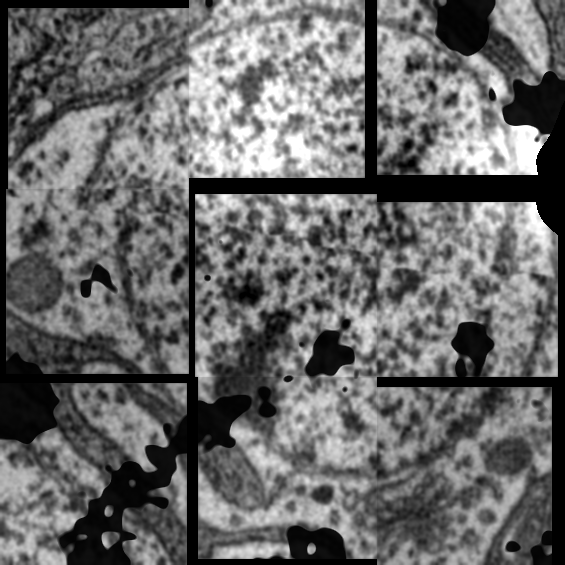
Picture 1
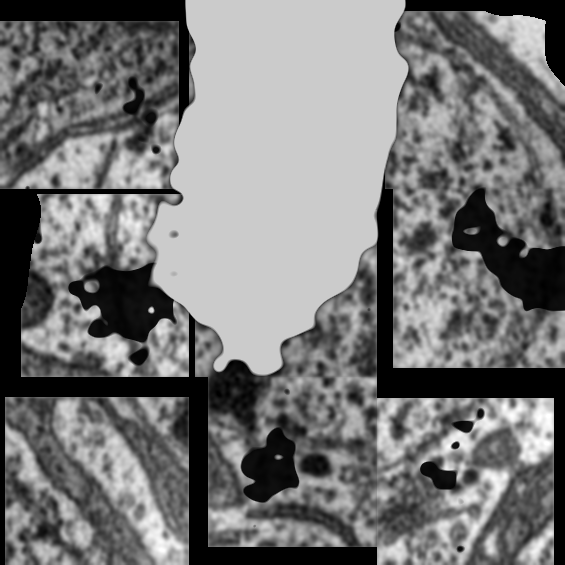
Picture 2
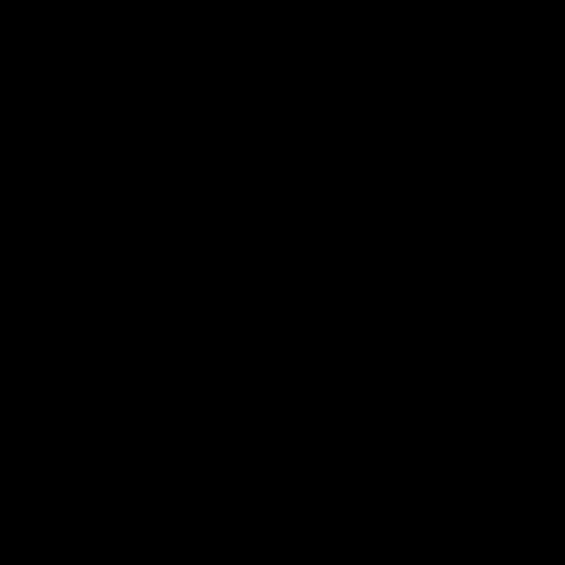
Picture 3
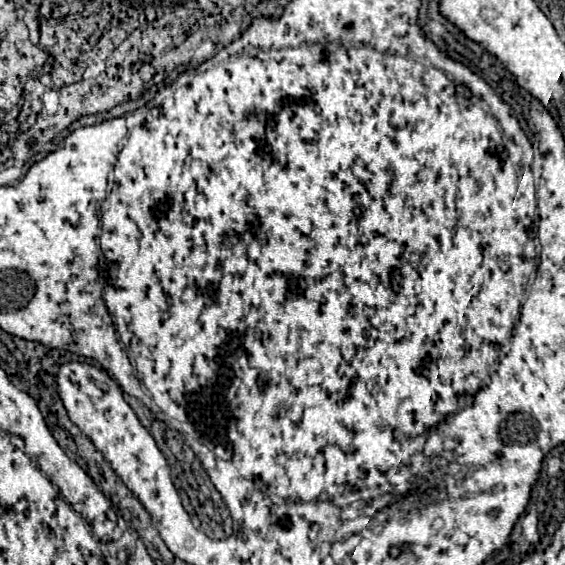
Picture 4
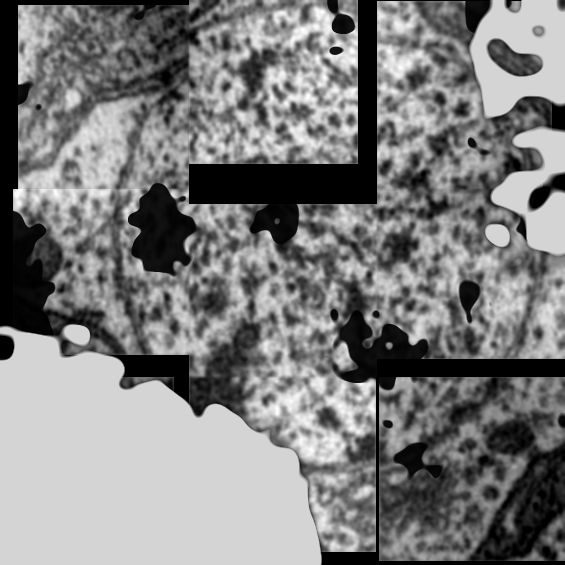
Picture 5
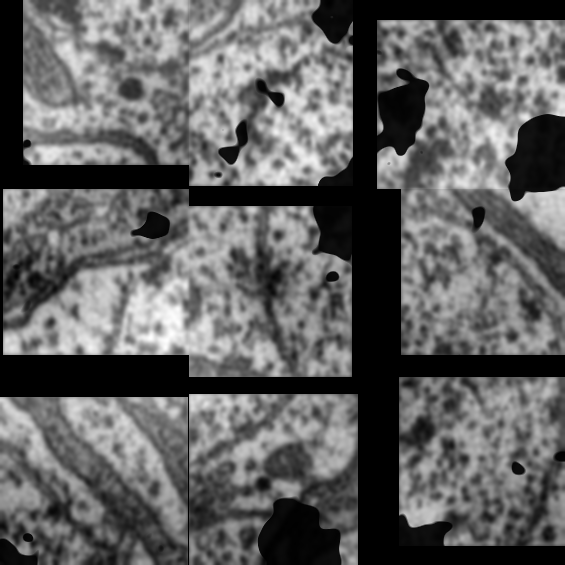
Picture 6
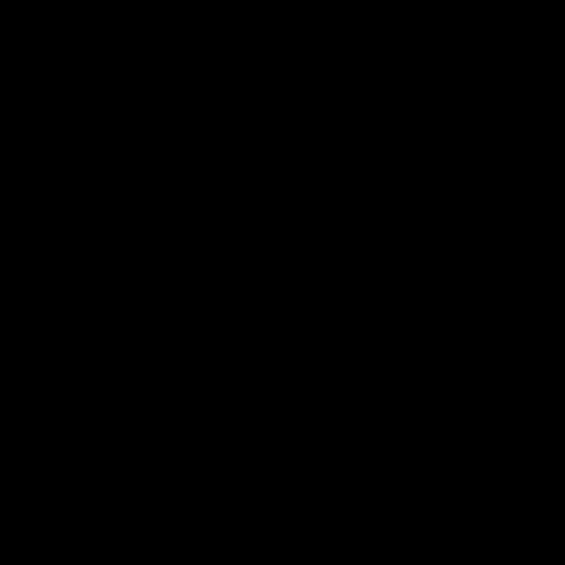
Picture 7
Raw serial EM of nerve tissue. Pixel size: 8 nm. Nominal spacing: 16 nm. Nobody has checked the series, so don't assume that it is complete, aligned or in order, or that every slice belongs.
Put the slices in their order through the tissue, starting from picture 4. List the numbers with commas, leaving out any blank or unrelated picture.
4, 6, 2, 5, 1

